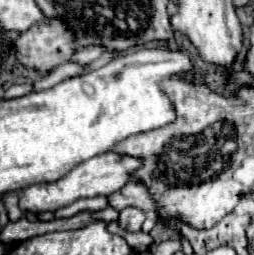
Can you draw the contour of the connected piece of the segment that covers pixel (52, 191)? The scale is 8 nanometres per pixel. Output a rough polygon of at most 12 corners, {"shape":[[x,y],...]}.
{"shape":[[115,152],[85,160],[53,184],[19,194],[23,214],[109,196],[141,160]]}

